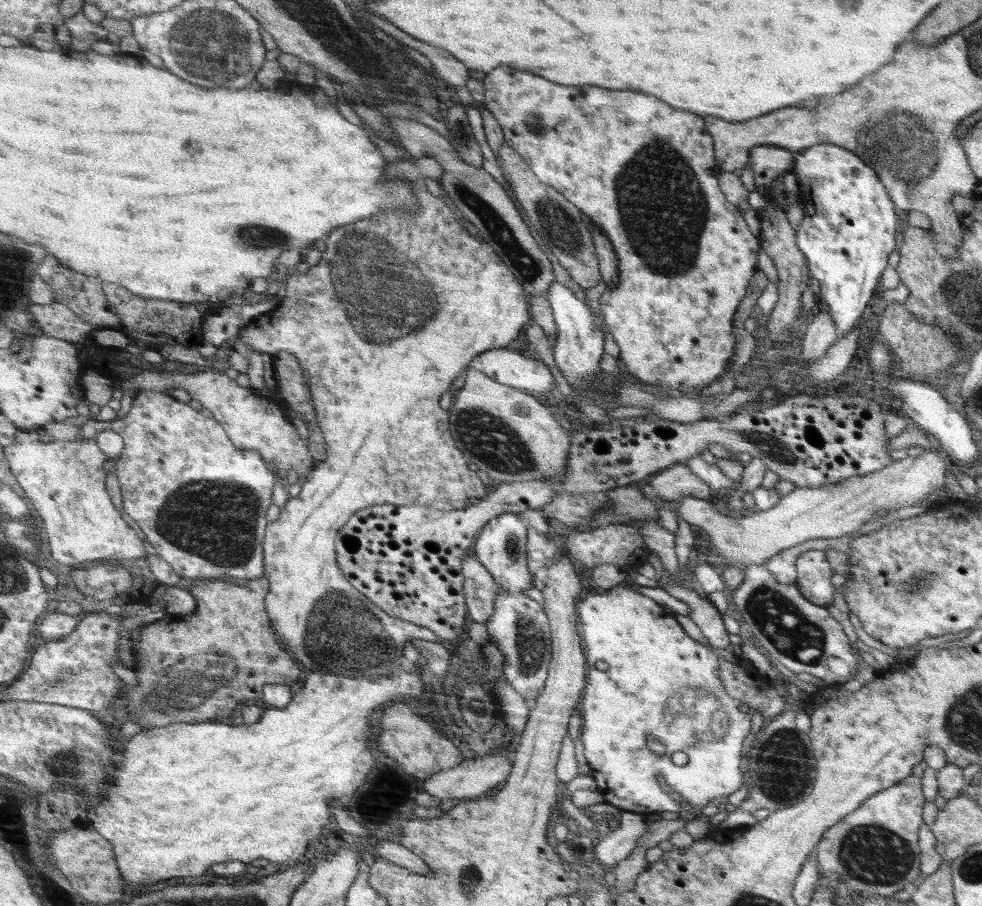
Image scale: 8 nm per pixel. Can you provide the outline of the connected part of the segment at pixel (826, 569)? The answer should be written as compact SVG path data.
M821 550L803 552L795 564L797 585L800 594L806 600L821 607L827 607L834 600L832 586L832 566Z

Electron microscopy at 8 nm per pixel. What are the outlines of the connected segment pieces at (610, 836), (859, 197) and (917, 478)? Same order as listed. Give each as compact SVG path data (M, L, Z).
M621 811L618 828L602 835L600 842L595 845L596 861L613 868L621 860L628 858L636 846L638 838L646 832L648 821L650 820L643 815Z
M817 144L797 152L791 172L798 180L800 190L796 198L804 212L804 219L796 230L796 244L806 257L811 276L820 283L823 296L821 305L831 314L840 337L851 332L856 320L866 310L874 288L878 286L878 278L886 268L888 254L896 246L894 230L898 218L893 200L888 198L877 172L856 153L837 144Z
M924 448L924 453L916 459L905 460L890 464L878 472L872 472L868 476L852 476L850 479L838 481L836 484L821 487L795 488L790 493L781 497L781 501L765 511L755 511L751 516L733 518L722 515L722 512L713 506L708 499L696 497L684 497L675 504L678 516L682 517L690 525L696 525L710 536L710 542L724 560L740 567L747 564L763 565L765 560L778 554L785 548L795 547L808 540L818 538L840 538L850 535L863 526L863 522L871 520L875 512L893 510L893 508L908 508L922 502L933 492L945 486L946 470L952 466L952 462L946 459L944 452L931 452Z

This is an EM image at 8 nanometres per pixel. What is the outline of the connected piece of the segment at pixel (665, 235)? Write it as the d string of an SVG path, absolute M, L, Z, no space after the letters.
M510 66L496 67L495 70L490 71L486 74L486 77L483 79L483 84L485 88L485 102L487 111L495 118L495 121L499 124L499 127L502 129L503 137L505 143L510 147L515 149L520 156L523 157L527 164L530 165L532 172L539 177L540 182L546 184L556 191L560 192L562 196L566 197L568 202L571 202L581 213L584 212L586 216L590 217L592 220L592 226L597 226L602 232L607 234L607 237L610 239L610 242L613 244L614 252L619 260L619 281L616 288L608 289L604 291L604 294L600 297L600 310L603 314L603 320L608 327L609 333L613 336L613 339L617 342L619 346L619 356L620 363L623 368L623 373L628 376L632 376L635 381L641 382L644 384L659 384L664 386L668 391L678 392L682 390L683 393L692 393L698 392L702 389L705 389L705 386L712 384L715 380L727 374L733 365L733 360L735 360L735 334L733 329L733 320L736 318L736 309L740 304L740 301L744 298L748 288L748 282L750 282L751 276L756 270L756 262L758 262L758 238L748 230L741 210L738 210L738 207L732 203L728 204L726 199L726 194L718 190L719 177L718 174L722 172L718 165L718 162L715 160L715 152L712 152L712 135L706 129L706 120L702 120L700 115L692 114L690 111L685 111L684 109L674 108L672 105L669 105L667 101L660 100L659 97L649 95L648 93L638 92L638 91L629 91L629 90L612 90L608 88L602 88L598 86L564 86L563 84L556 84L551 80L546 80L542 76L536 76L536 73L530 72L529 70L524 70L524 72L518 72L518 70L512 70Z

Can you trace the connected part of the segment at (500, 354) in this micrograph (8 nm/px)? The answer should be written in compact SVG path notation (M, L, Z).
M508 347L481 352L469 365L510 388L545 394L550 386L552 390L556 386L552 378L548 382L548 366L545 363L538 362L538 358L524 358Z

